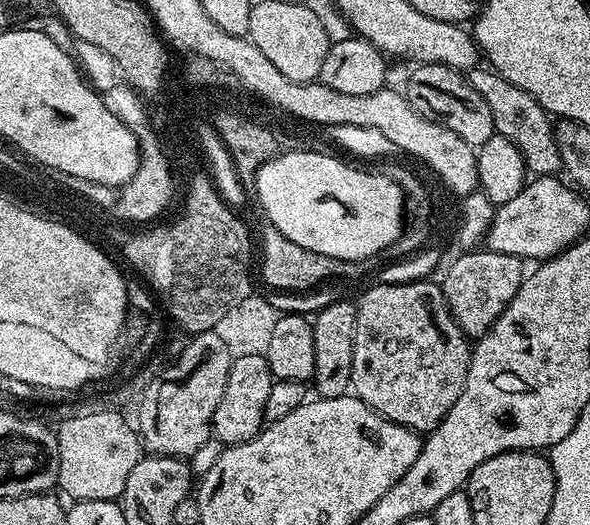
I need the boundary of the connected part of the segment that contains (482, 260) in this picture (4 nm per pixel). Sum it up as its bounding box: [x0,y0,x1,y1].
[440,248,524,340]

